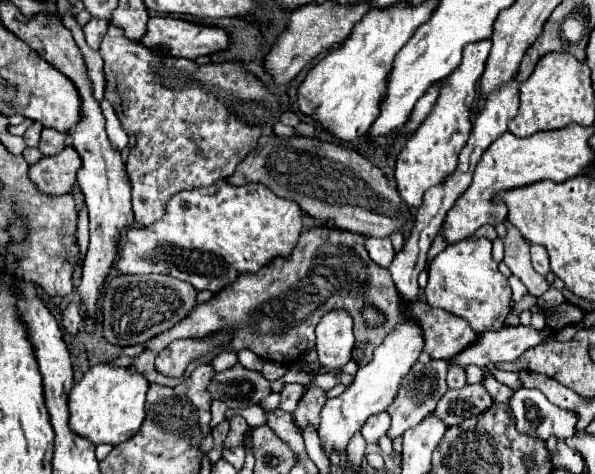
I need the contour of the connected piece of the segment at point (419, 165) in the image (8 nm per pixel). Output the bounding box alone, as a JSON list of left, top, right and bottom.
[395,39,491,207]

